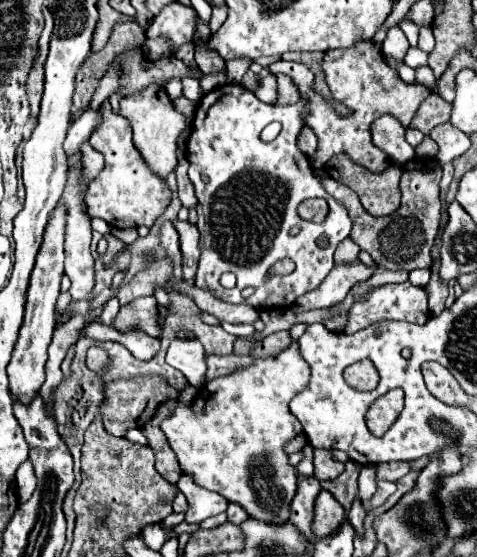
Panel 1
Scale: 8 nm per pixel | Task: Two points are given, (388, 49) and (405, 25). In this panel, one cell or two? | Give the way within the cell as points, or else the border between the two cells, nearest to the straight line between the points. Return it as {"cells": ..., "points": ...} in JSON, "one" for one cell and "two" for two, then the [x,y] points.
{"cells":"two","points":[[398,26],[406,35],[409,45],[411,47]]}

